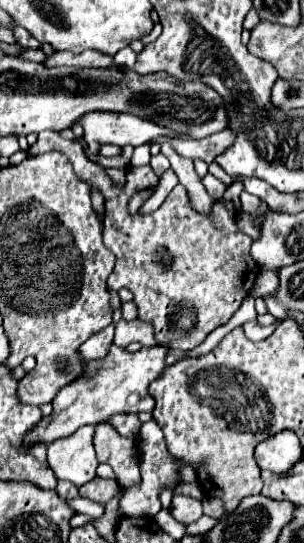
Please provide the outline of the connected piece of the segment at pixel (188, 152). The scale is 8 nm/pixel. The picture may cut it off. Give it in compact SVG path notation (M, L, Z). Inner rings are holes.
M223 129L215 135L209 135L205 139L157 139L159 143L167 141L175 147L175 151L183 157L189 159L203 159L205 163L213 163L217 155L221 155L225 149L229 149L229 145L233 145L235 141L235 133L233 129Z

